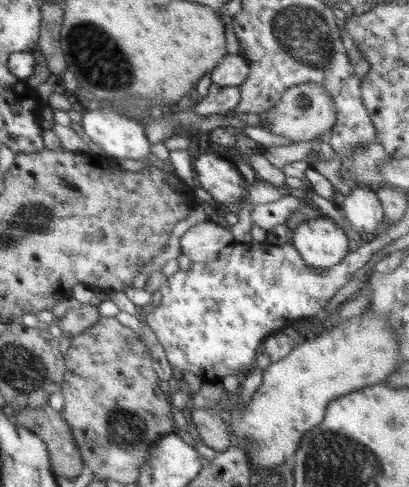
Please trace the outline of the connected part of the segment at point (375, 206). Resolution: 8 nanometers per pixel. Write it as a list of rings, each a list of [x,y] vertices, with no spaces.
[[[355,186],[345,196],[342,209],[345,219],[362,235],[367,234],[370,237],[382,230],[385,215],[382,204],[376,197],[376,188]]]

